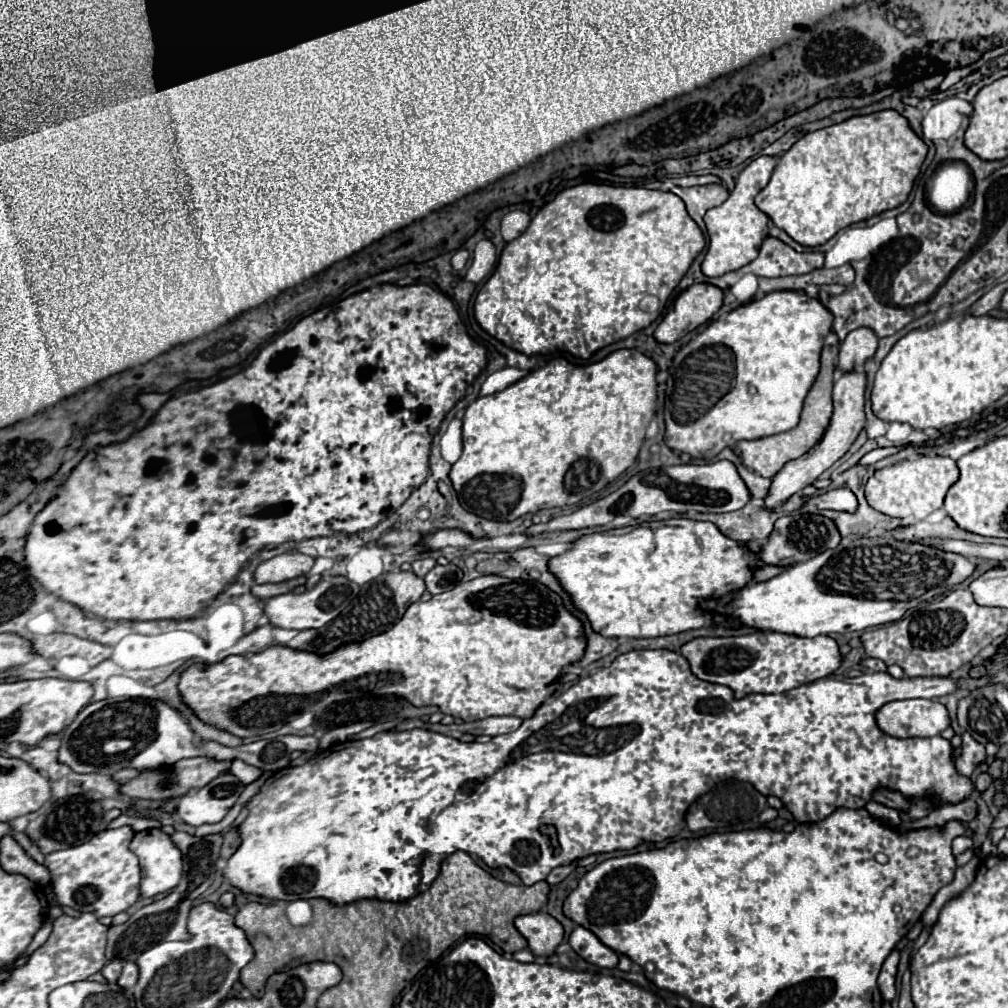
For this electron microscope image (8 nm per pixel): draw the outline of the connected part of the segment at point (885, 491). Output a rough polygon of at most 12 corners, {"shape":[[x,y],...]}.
{"shape":[[923,456],[877,470],[869,506],[925,520],[959,480],[955,460]]}

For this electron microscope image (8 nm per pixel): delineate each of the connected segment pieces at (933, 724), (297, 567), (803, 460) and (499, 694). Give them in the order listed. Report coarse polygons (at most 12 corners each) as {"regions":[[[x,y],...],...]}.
{"regions":[[[895,700],[877,726],[895,738],[937,736],[949,726],[935,700]],[[285,552],[255,570],[257,584],[277,584],[313,568],[313,558]],[[865,374],[833,386],[823,438],[773,476],[765,508],[813,484],[865,426]],[[479,576],[331,658],[269,646],[183,672],[263,736],[363,694],[531,718],[587,636],[539,582]]]}

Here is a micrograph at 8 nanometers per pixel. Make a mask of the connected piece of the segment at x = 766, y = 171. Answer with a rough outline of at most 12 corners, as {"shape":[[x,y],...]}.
{"shape":[[755,158],[731,196],[707,210],[703,274],[753,262],[769,218],[753,198],[777,158]]}

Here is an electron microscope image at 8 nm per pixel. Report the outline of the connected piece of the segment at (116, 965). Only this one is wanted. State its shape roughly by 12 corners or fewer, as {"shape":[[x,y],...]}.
{"shape":[[111,960],[103,966],[101,974],[107,982],[117,982],[123,964]]}

